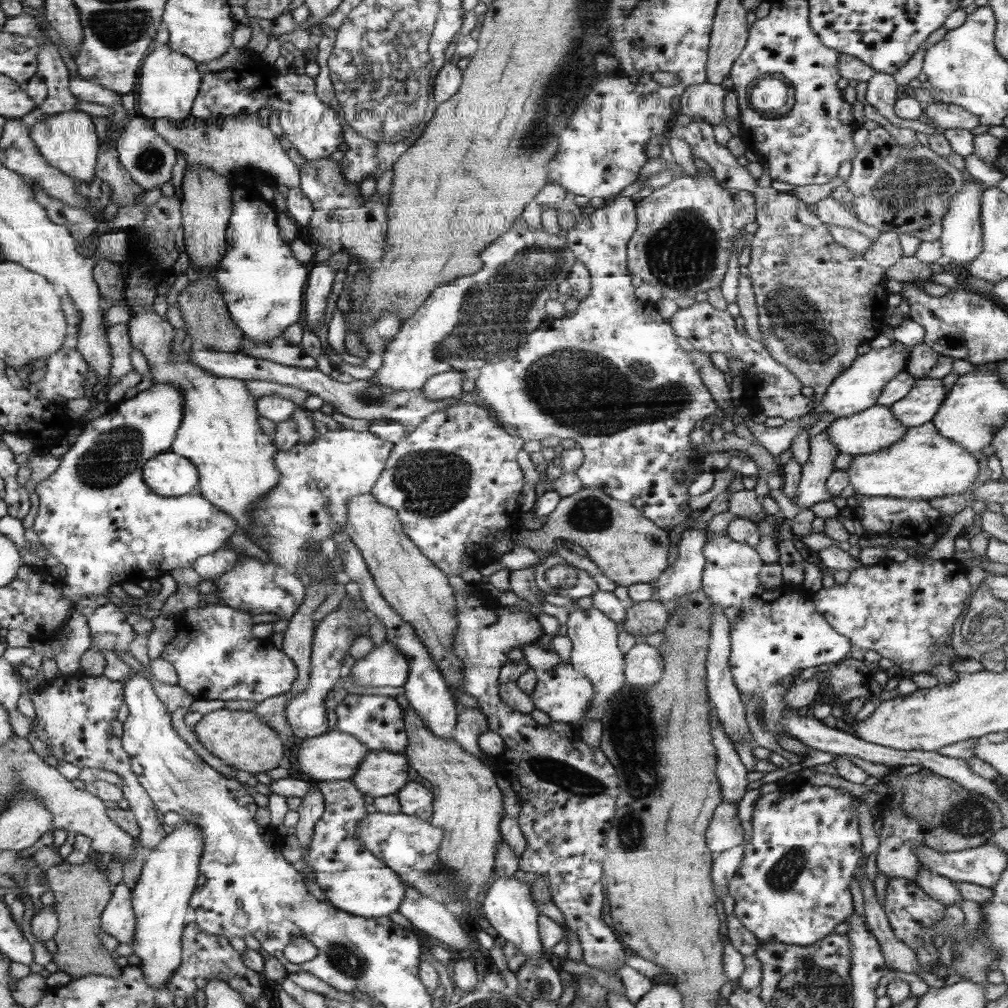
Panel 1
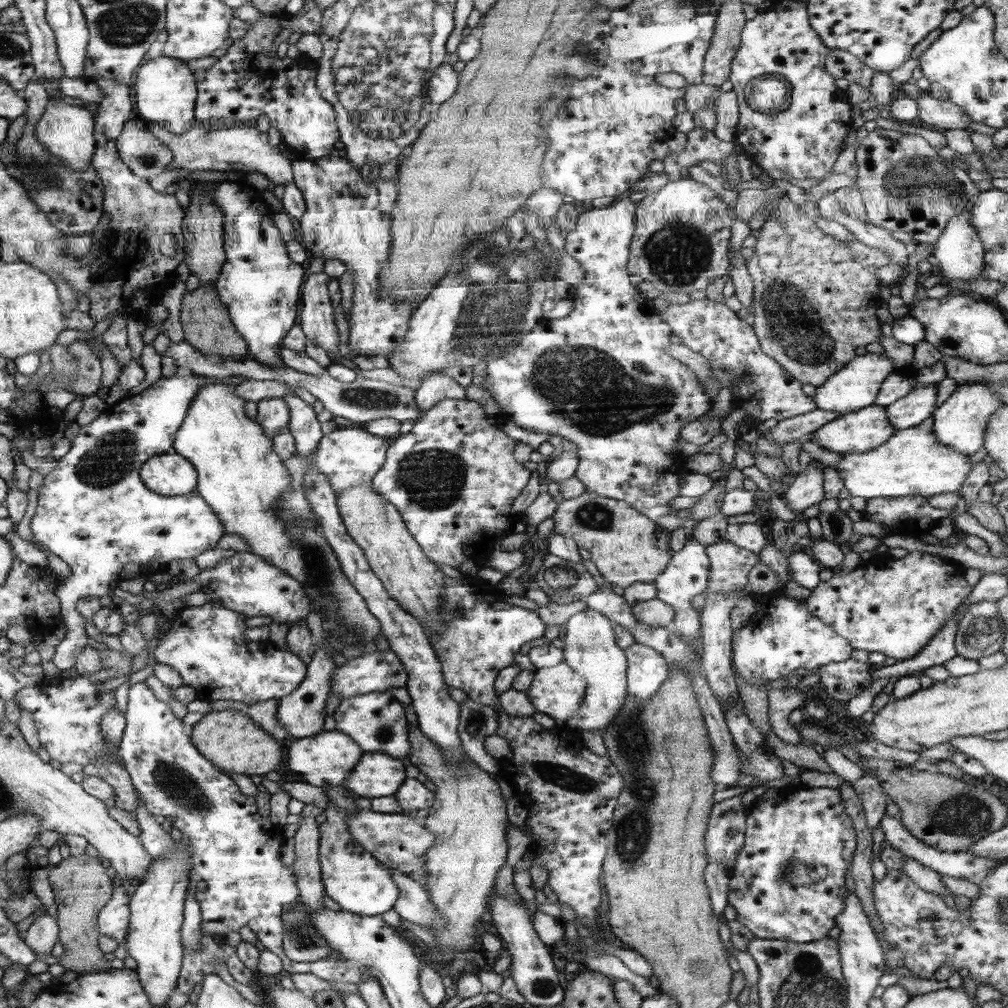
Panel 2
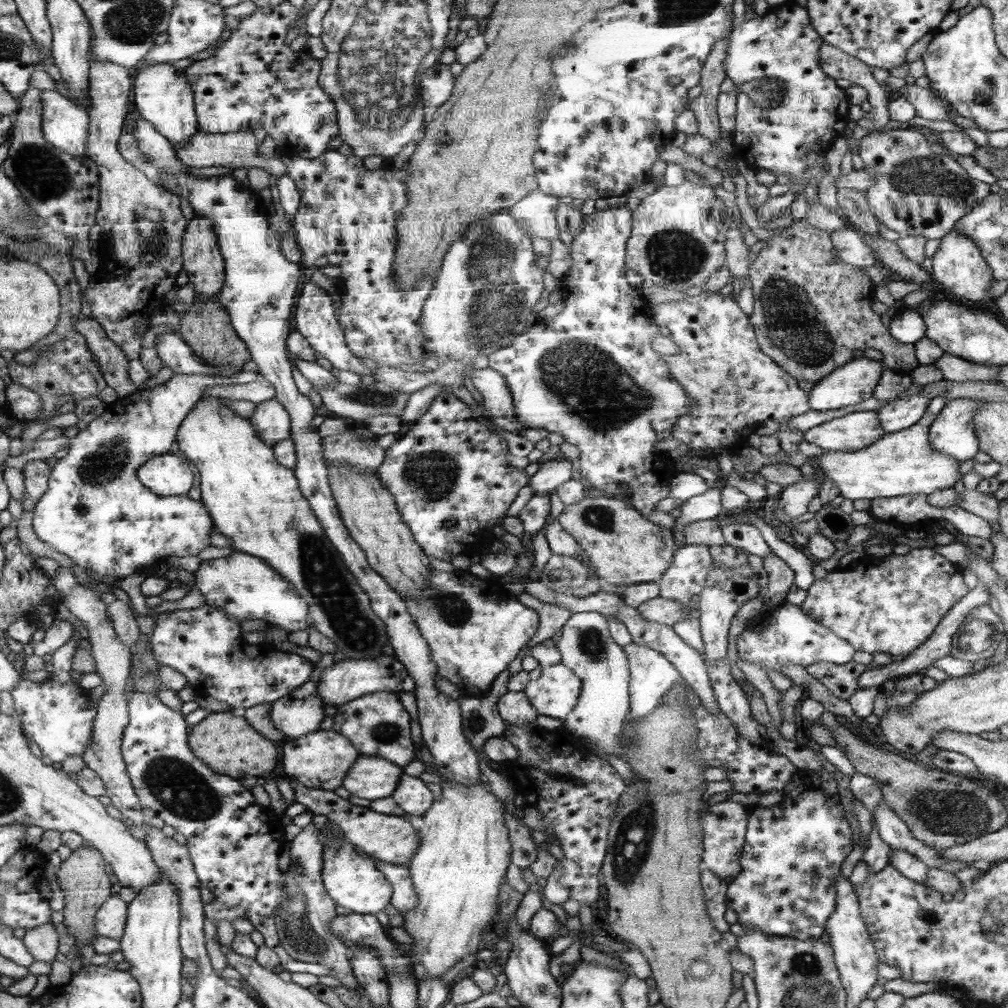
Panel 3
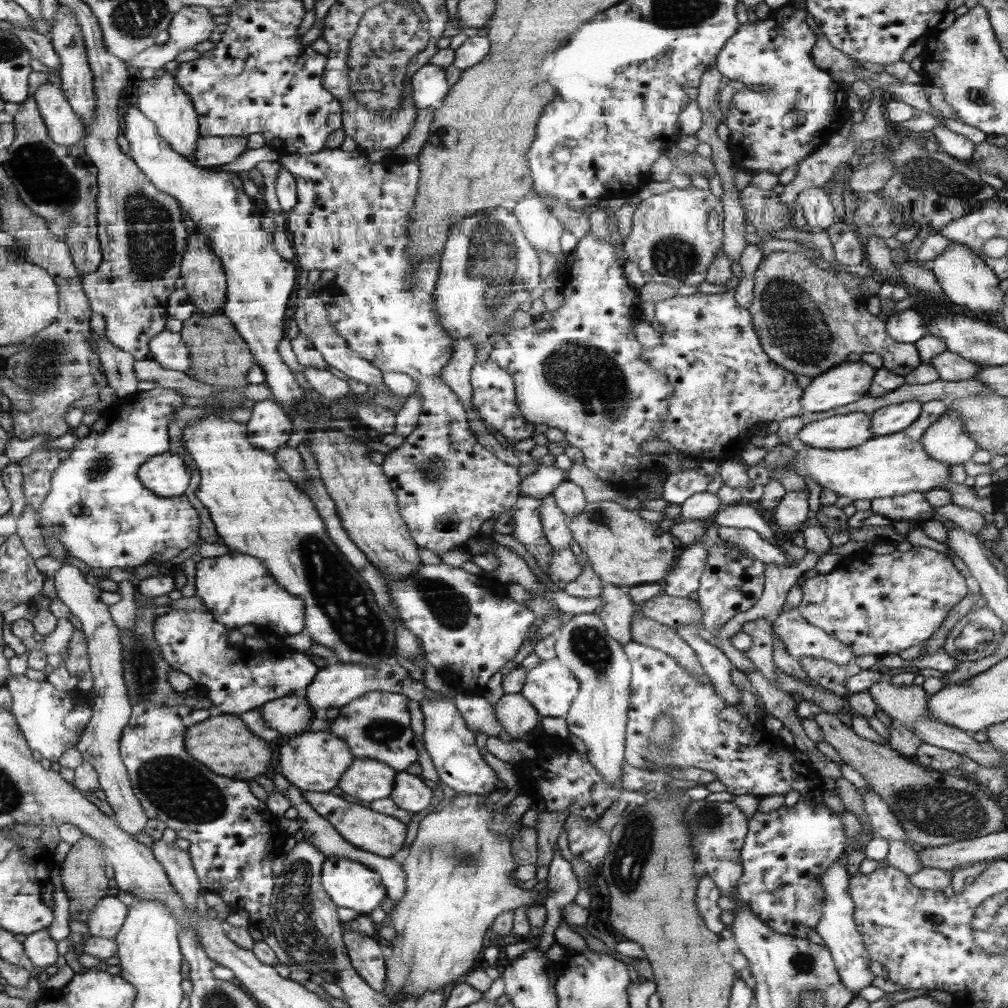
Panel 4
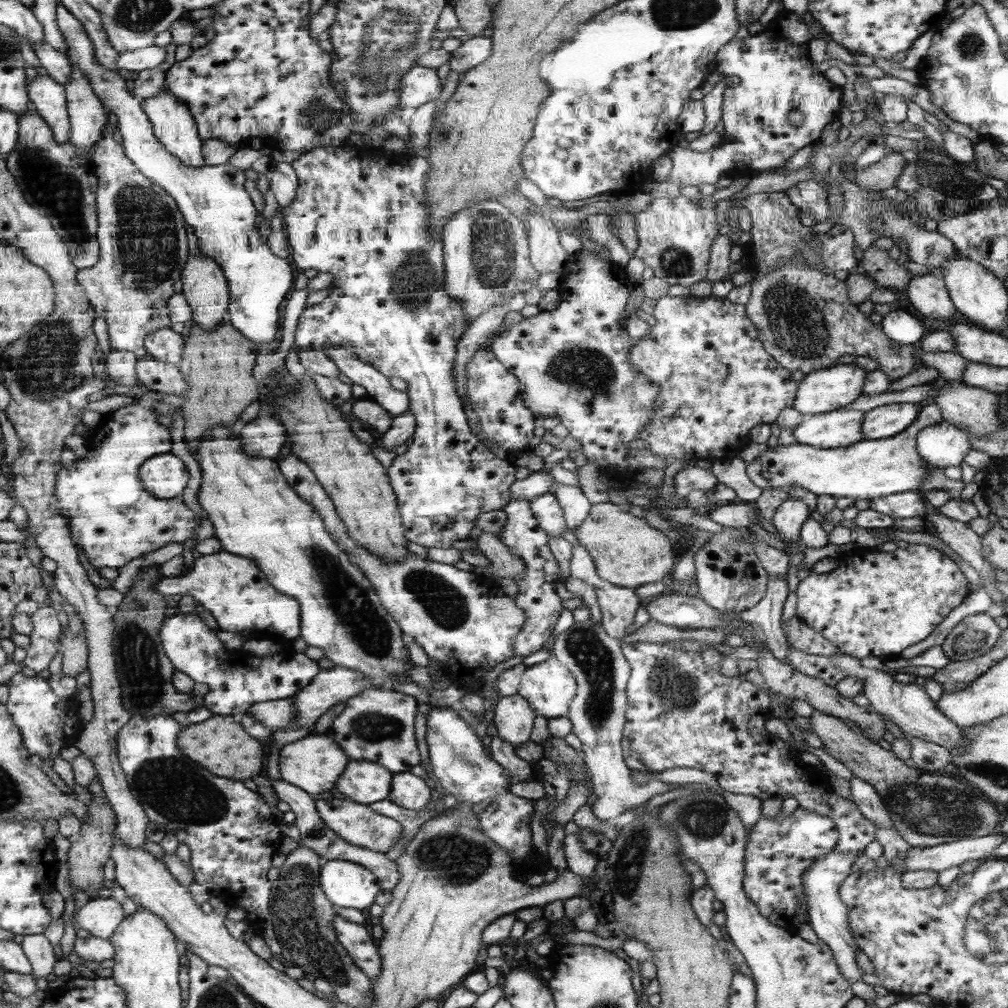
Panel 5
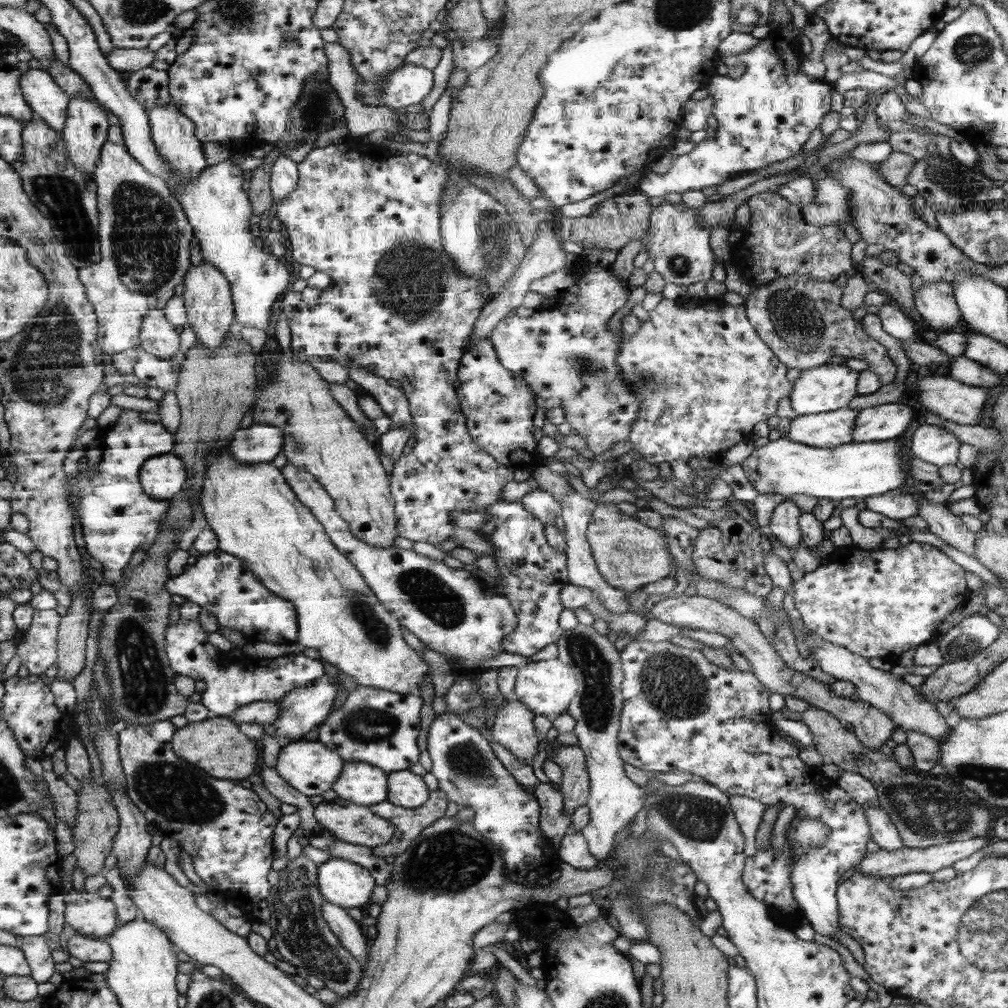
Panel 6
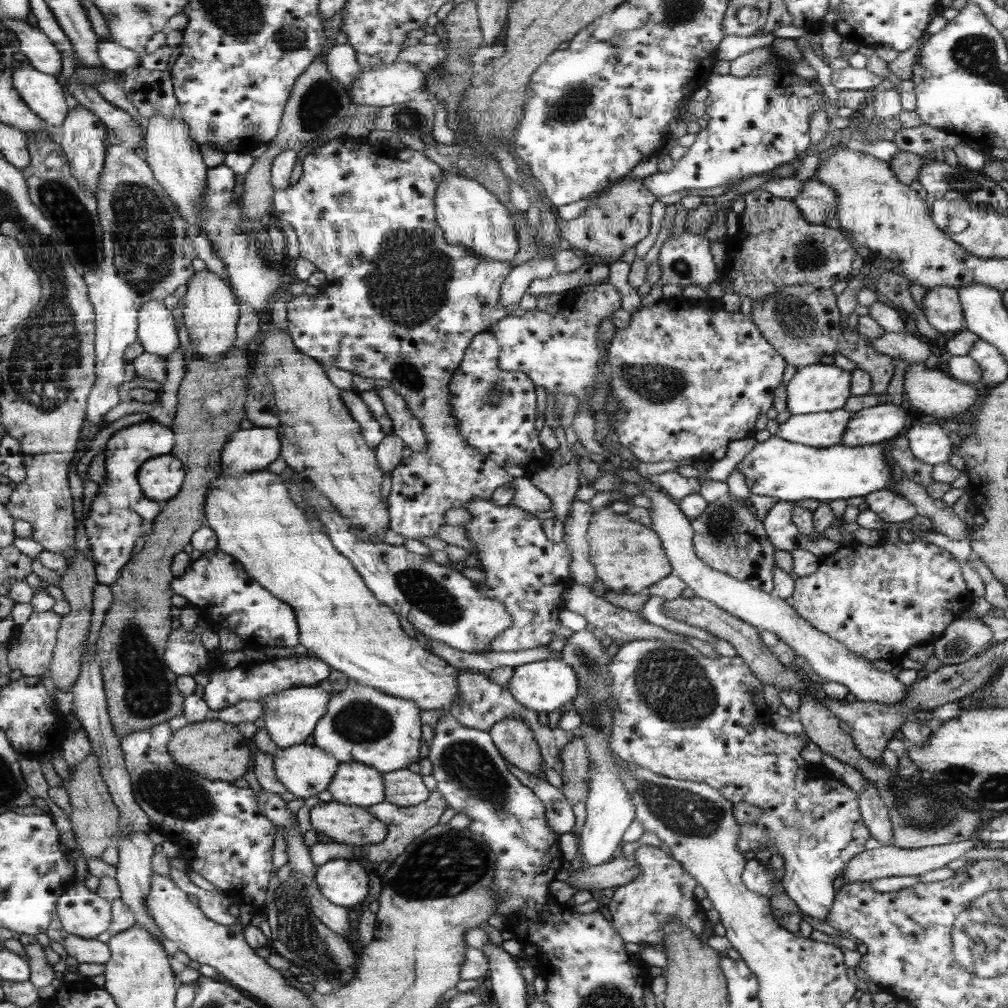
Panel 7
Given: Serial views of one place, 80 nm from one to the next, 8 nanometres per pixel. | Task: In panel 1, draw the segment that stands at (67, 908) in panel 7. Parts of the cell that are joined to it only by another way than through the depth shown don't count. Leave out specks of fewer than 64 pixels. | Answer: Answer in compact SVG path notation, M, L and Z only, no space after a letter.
M122 880L113 887L112 900L101 914L101 929L122 944L133 942L137 915L132 905L132 889Z

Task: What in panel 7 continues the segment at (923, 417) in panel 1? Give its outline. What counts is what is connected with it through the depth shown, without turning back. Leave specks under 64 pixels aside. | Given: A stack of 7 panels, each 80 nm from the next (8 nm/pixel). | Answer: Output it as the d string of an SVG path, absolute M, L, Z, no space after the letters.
M884 402L851 413L841 444L864 446L888 443L904 430L908 412L902 407Z

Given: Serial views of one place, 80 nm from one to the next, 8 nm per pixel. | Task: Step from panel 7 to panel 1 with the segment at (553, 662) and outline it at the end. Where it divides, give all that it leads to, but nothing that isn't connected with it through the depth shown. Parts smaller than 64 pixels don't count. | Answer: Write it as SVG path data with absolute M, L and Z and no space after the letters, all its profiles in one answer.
M561 663L548 670L535 670L537 683L530 696L536 709L545 712L553 721L574 723L593 704L596 687L582 671L577 671L572 665Z

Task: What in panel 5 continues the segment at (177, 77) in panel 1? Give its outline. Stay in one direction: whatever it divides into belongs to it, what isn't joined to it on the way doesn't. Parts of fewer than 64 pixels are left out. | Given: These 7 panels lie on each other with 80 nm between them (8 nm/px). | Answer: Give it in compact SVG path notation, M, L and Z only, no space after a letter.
M166 87L164 92L160 92L160 94L152 96L152 98L146 98L146 100L141 101L141 104L153 124L156 138L160 139L161 144L166 148L166 152L176 156L188 168L202 168L202 166L206 165L201 133L188 105L184 104L184 100L176 98Z

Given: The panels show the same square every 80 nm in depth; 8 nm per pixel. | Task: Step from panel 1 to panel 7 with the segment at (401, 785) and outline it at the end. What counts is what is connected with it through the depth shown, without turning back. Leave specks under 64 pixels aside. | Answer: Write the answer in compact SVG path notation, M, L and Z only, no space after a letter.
M361 762L341 763L329 786L333 800L352 806L372 806L385 801L382 772Z

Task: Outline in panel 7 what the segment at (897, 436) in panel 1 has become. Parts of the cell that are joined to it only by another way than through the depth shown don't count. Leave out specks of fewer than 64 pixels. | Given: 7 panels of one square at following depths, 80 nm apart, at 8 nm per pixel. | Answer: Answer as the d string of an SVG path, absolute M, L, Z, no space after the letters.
M838 409L825 413L791 415L779 425L778 436L788 442L814 448L840 445L851 412Z

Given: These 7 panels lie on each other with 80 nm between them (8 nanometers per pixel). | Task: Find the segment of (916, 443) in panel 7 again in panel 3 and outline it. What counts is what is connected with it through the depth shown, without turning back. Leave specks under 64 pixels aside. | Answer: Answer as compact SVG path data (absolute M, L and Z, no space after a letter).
M969 398L948 399L930 425L933 449L960 462L974 458L978 454L979 440L973 418L979 404L981 401Z

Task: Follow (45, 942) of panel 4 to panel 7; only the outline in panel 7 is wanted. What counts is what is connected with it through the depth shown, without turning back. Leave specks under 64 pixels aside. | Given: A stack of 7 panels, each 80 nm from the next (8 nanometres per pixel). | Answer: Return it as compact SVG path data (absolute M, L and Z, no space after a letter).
M20 934L15 935L15 937L23 944L24 950L28 955L28 964L31 968L29 982L32 982L38 989L52 984L55 975L52 965L46 959L45 948L38 943L35 936Z

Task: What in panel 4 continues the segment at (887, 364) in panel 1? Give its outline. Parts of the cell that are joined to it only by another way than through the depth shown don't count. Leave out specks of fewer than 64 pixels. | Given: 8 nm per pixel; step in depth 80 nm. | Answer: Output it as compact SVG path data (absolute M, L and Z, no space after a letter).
M848 361L812 378L803 390L801 405L806 414L846 406L866 396L876 369L860 361Z

